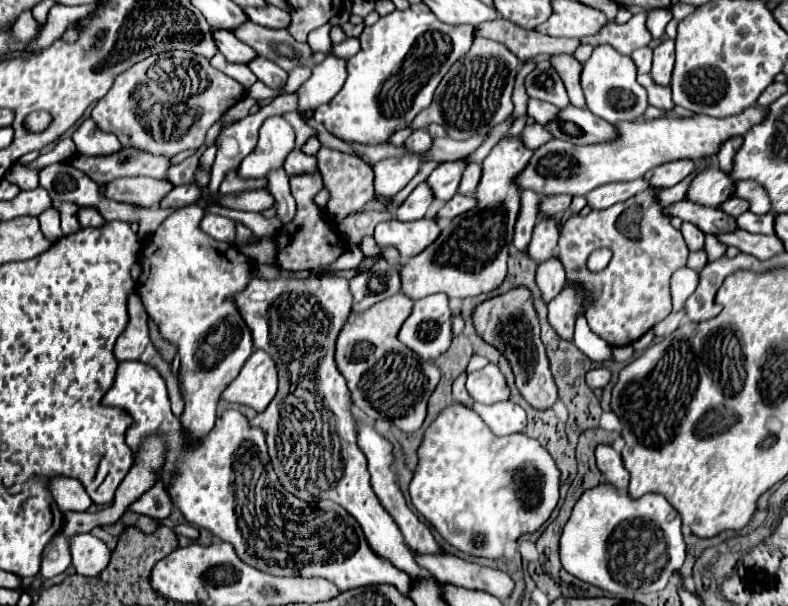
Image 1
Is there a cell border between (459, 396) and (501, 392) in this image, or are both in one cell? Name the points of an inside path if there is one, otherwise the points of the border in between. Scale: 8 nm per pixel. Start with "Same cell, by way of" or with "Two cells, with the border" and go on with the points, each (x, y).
Two cells, with the border (466, 374), (465, 387), (467, 388), (467, 391), (470, 393), (470, 396), (473, 398), (473, 403)

